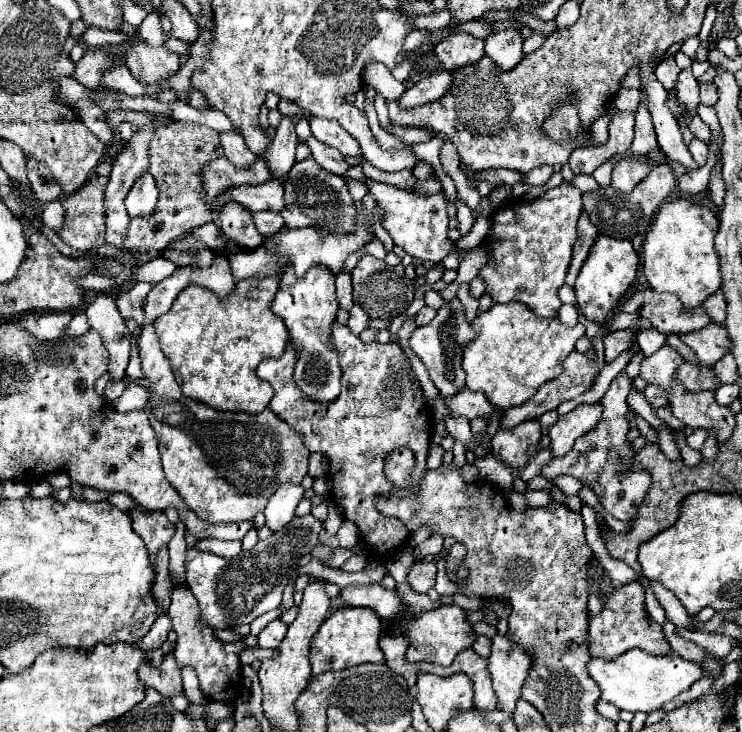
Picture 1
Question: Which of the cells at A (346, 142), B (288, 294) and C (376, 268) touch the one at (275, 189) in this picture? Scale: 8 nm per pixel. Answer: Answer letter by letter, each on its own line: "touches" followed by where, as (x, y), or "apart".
A: apart
B: apart
C: apart

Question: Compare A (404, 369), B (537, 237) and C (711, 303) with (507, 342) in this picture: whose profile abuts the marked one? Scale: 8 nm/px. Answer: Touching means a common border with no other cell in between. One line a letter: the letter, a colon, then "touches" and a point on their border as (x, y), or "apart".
A: apart
B: touches (527, 306)
C: apart

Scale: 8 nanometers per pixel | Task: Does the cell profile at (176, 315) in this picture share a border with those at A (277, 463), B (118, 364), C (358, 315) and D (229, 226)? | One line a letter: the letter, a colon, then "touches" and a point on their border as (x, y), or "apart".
A: touches (188, 396)
B: apart
C: apart
D: apart

